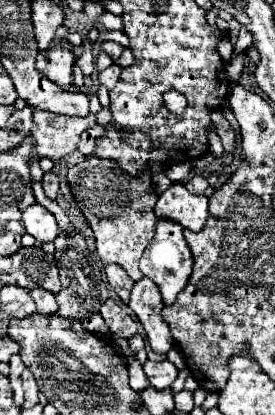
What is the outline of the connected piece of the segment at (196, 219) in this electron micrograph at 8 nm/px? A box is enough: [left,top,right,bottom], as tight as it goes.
[154,184,208,232]

